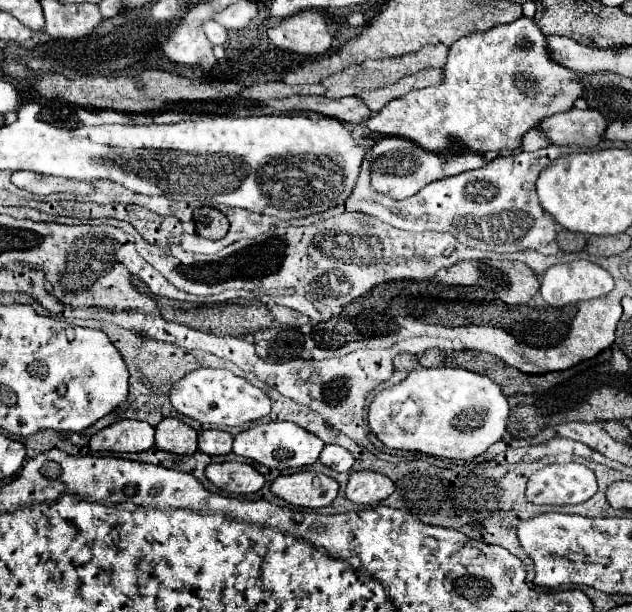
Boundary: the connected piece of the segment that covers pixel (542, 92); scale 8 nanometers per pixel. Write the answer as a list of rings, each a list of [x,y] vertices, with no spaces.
[[[519,18],[511,24],[493,26],[491,30],[469,34],[467,38],[459,38],[449,48],[449,58],[445,64],[445,80],[441,86],[431,86],[423,90],[413,90],[411,94],[389,102],[383,110],[379,110],[373,118],[369,118],[367,126],[371,132],[383,136],[401,136],[423,150],[429,152],[449,152],[455,146],[487,154],[487,152],[503,152],[517,150],[521,144],[521,136],[535,128],[543,118],[567,112],[573,108],[573,102],[581,96],[581,82],[573,70],[567,70],[555,64],[547,56],[545,38],[535,26],[531,18]]]

